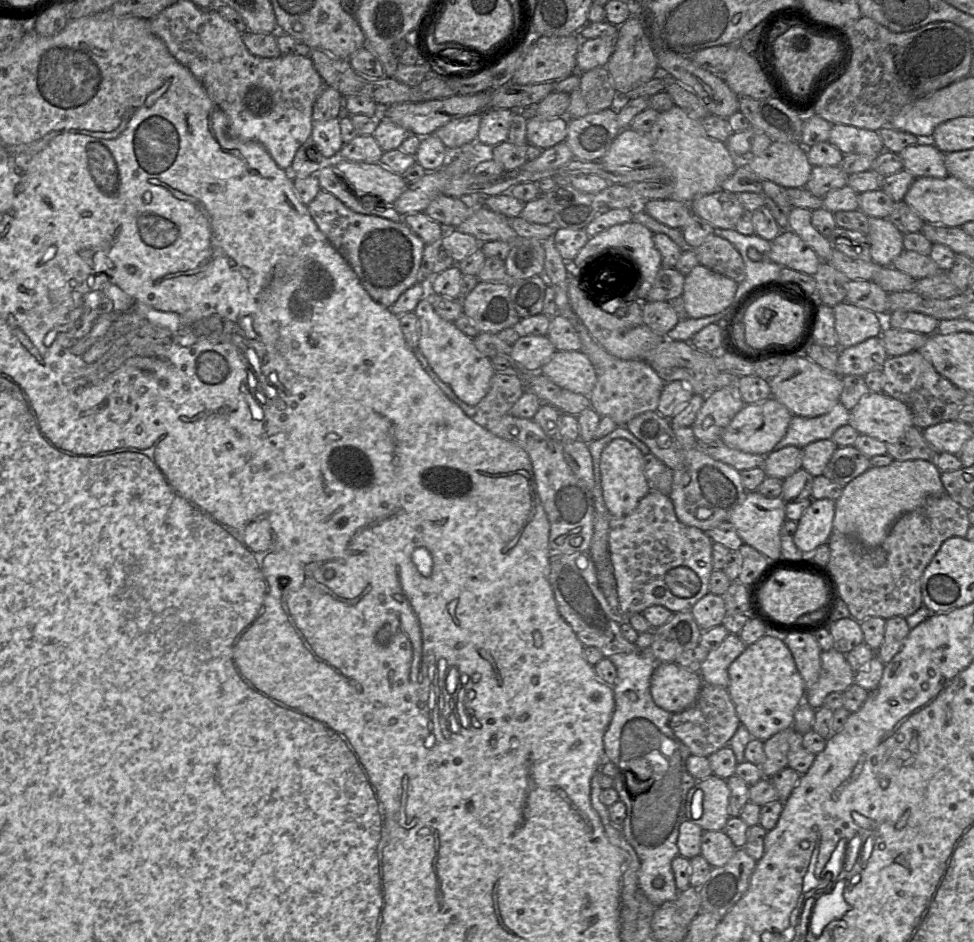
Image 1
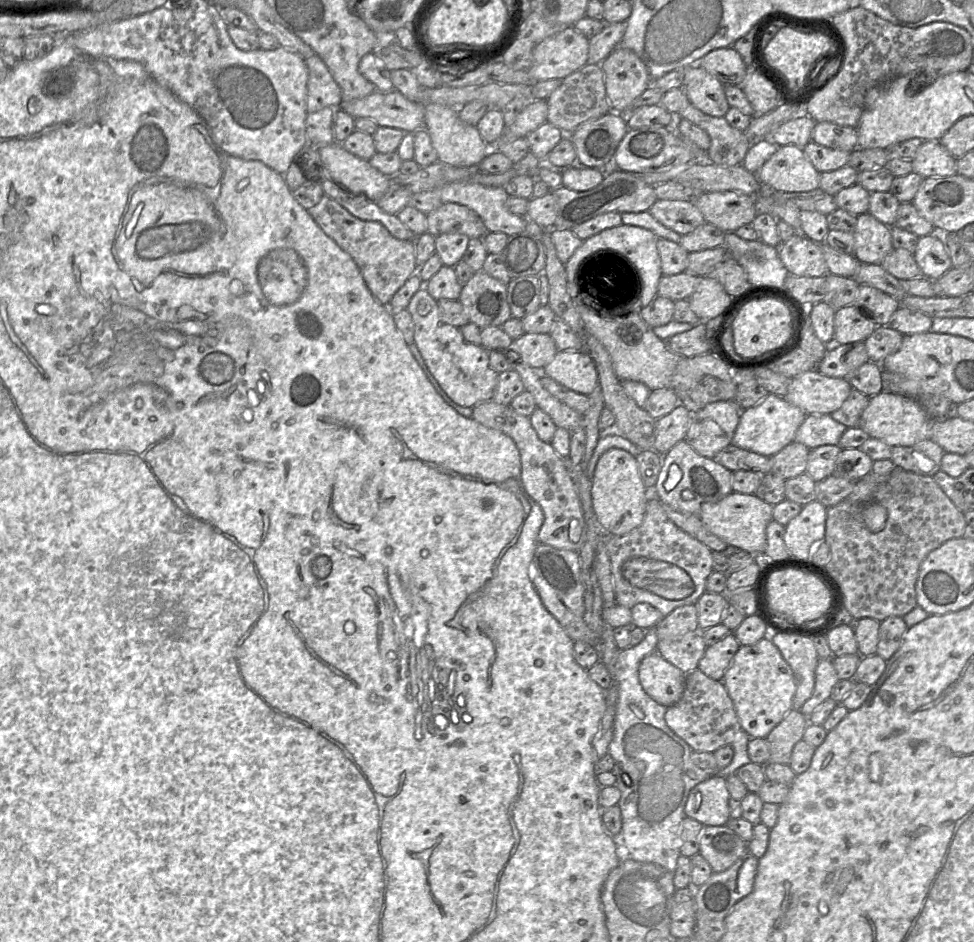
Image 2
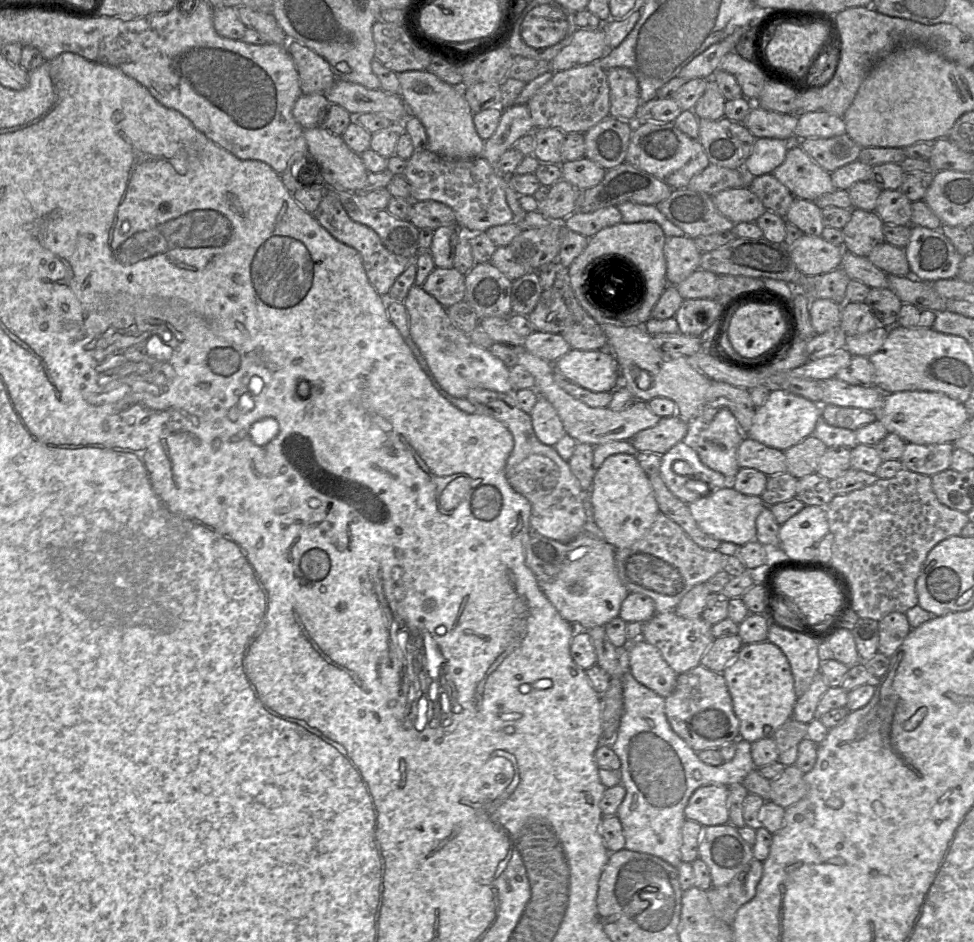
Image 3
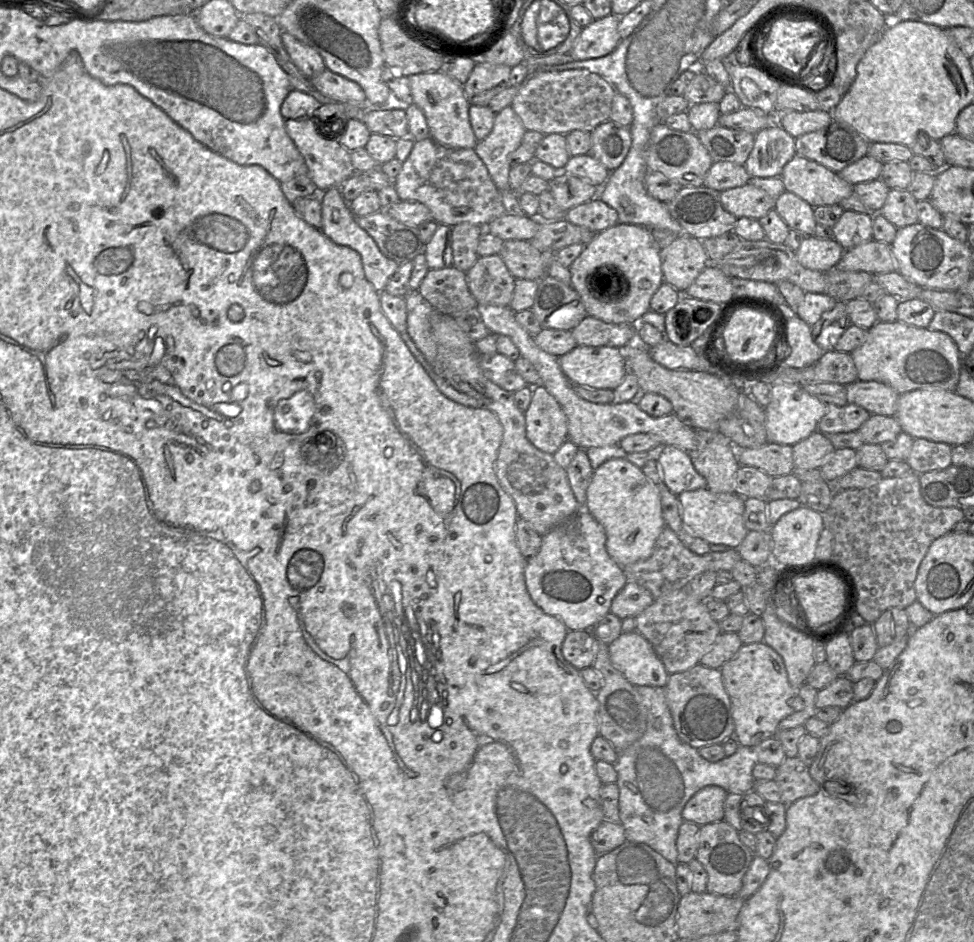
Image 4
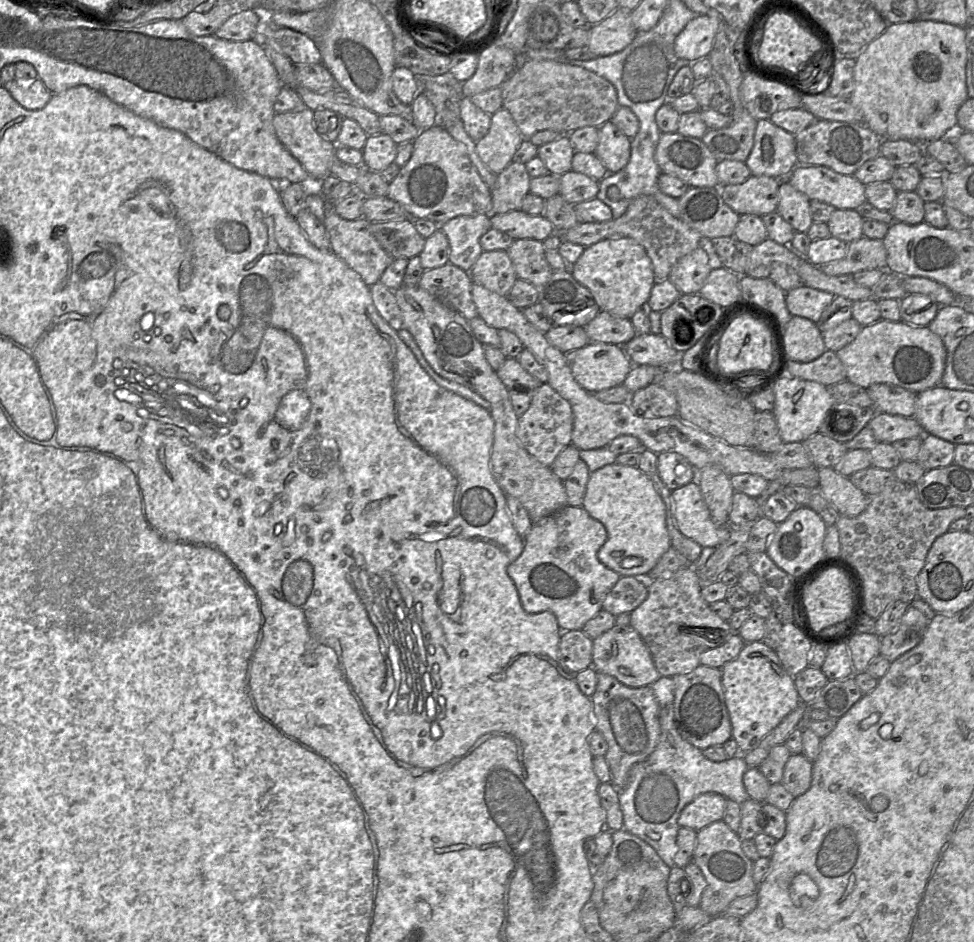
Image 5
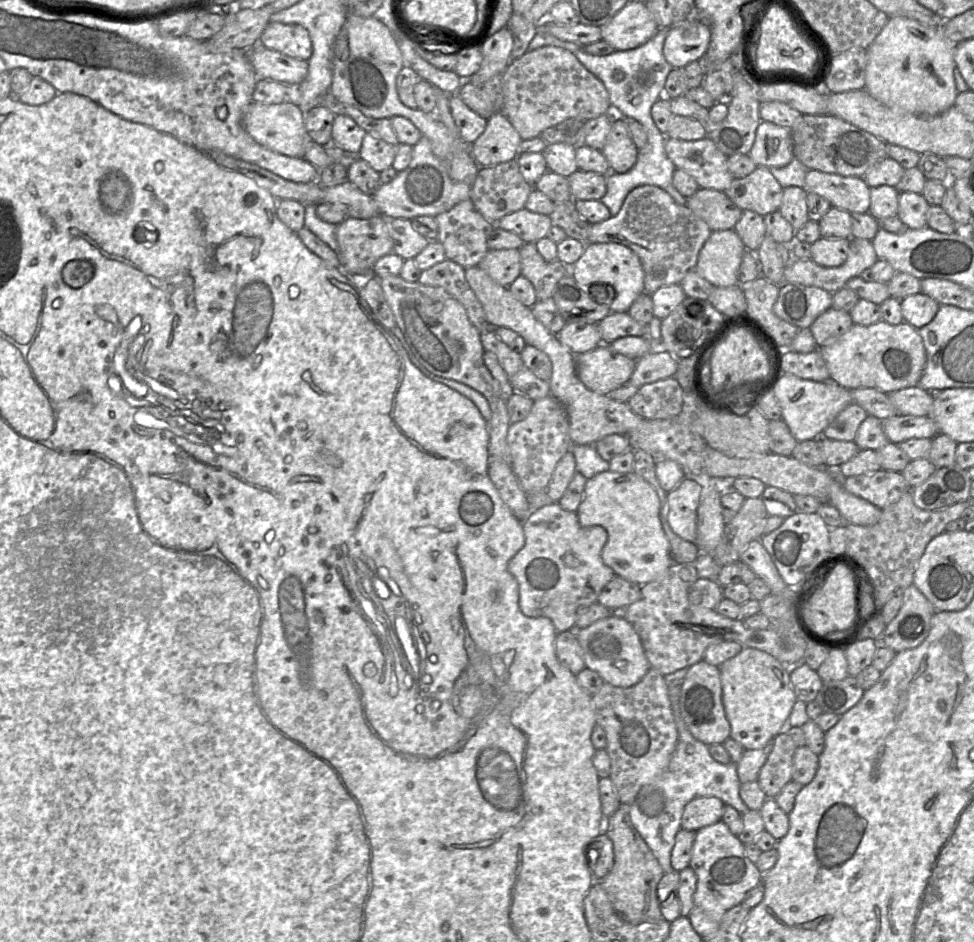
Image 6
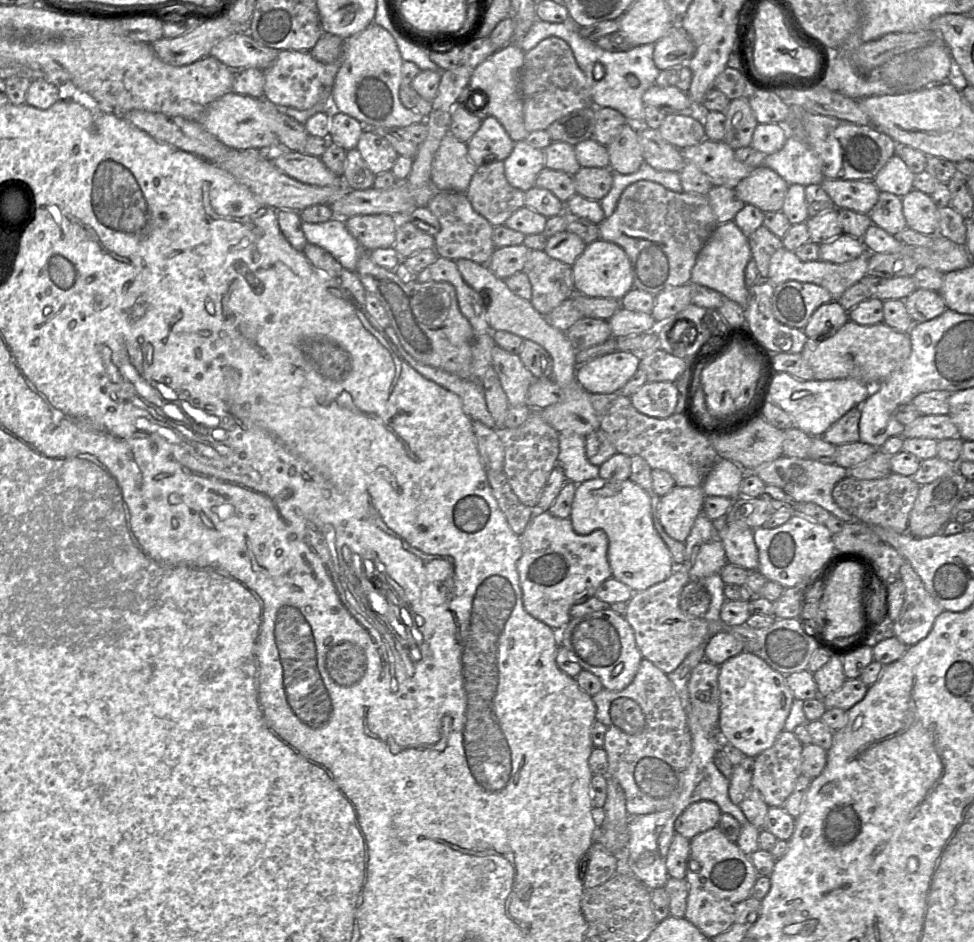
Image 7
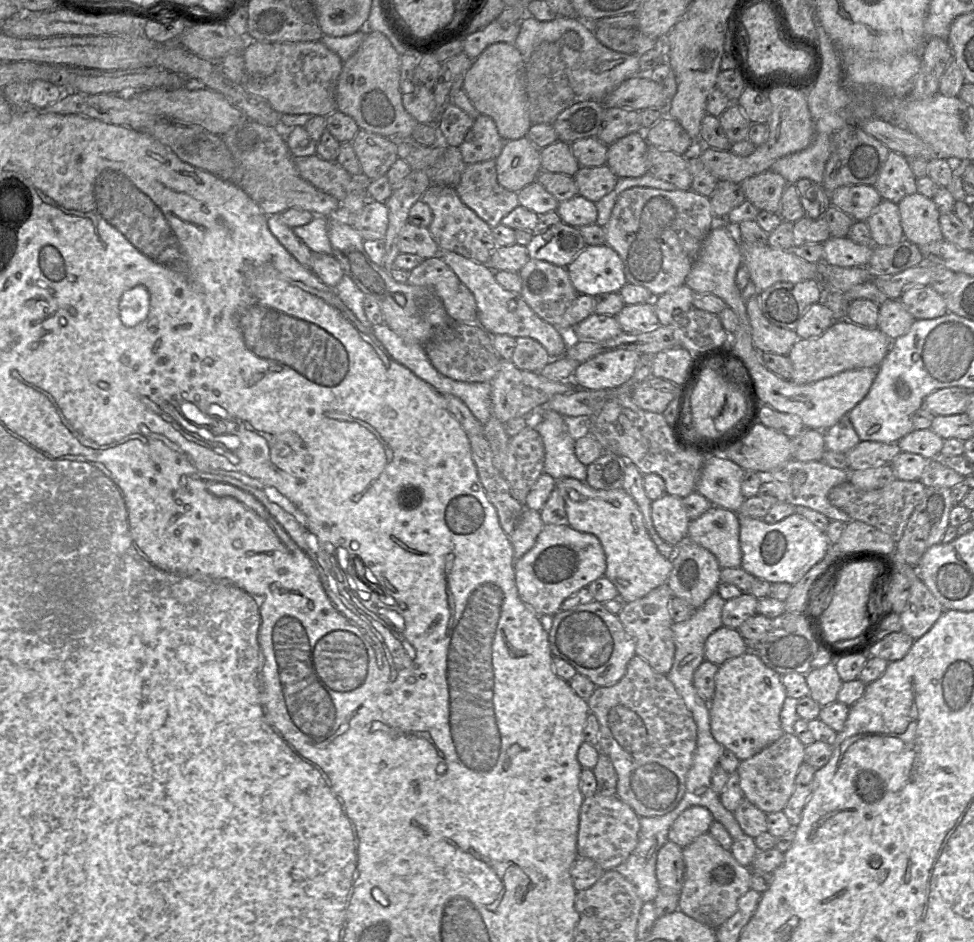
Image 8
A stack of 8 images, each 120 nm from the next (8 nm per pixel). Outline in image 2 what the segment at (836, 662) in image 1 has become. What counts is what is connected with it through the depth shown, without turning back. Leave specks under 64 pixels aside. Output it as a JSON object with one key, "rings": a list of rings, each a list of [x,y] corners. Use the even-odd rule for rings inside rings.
{"rings":[[[832,658],[820,659],[816,668],[814,691],[800,711],[809,717],[824,701],[830,698],[831,692],[839,680]]]}

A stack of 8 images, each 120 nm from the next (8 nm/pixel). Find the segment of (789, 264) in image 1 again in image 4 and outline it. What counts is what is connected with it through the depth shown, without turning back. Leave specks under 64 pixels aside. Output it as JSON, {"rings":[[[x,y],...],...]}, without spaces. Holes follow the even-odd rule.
{"rings":[[[807,236],[795,251],[798,261],[805,268],[820,272],[833,270],[845,250],[835,239]]]}

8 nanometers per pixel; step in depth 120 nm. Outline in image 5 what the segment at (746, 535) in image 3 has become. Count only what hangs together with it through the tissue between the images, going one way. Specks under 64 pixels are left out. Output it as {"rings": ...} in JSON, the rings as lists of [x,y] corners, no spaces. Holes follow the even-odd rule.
{"rings":[[[697,480],[672,491],[674,501],[674,515],[681,533],[694,540],[702,547],[718,547],[725,542],[731,534],[731,526],[720,526],[712,520],[709,508],[704,500]]]}

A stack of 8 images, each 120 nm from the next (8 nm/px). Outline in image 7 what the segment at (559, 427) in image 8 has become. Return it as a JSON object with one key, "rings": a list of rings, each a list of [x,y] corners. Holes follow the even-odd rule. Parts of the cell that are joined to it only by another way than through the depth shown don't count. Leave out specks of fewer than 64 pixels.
{"rings":[[[562,431],[559,433],[558,466],[562,468],[567,481],[576,485],[599,477],[599,467],[591,464],[587,459],[585,438],[571,431]]]}

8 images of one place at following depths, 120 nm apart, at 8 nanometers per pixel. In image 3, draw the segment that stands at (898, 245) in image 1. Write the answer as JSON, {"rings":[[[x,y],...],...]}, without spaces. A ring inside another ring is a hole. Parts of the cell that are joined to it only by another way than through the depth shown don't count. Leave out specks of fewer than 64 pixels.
{"rings":[[[852,209],[849,222],[841,230],[844,249],[856,256],[866,257],[875,246],[885,242],[883,225],[875,211]]]}

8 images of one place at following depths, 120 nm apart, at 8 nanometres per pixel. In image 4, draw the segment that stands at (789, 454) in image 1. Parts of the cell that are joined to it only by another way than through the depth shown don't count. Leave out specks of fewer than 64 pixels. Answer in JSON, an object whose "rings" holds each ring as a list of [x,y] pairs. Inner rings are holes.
{"rings":[[[815,431],[809,437],[792,446],[794,470],[821,469],[833,455],[835,447],[827,435]]]}

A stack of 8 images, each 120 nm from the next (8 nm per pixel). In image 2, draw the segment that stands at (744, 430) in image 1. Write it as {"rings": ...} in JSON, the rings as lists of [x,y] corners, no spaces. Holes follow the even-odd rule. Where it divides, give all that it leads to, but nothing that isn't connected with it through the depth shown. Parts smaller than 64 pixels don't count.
{"rings":[[[768,394],[757,405],[742,410],[732,444],[741,449],[772,457],[794,442],[796,433],[806,416],[804,411],[790,404],[784,397]]]}

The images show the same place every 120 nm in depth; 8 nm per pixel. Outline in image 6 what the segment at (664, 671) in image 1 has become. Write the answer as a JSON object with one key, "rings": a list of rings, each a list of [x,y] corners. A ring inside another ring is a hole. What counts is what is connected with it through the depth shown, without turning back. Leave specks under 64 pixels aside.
{"rings":[[[611,614],[583,629],[575,635],[583,651],[585,667],[596,671],[608,684],[628,688],[637,684],[651,668],[638,634],[624,618]]]}

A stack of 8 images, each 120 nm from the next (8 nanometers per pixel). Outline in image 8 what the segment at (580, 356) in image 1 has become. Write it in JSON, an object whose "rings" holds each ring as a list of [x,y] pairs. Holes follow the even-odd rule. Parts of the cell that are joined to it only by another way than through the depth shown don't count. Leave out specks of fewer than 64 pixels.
{"rings":[[[614,349],[600,353],[578,365],[572,382],[580,389],[608,389],[628,385],[640,354],[632,350]]]}

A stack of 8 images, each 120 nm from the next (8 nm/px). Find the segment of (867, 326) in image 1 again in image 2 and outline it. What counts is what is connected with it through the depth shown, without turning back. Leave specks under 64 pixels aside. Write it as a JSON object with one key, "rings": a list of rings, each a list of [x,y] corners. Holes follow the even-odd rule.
{"rings":[[[850,304],[835,310],[834,344],[851,344],[865,341],[877,324],[866,307]]]}

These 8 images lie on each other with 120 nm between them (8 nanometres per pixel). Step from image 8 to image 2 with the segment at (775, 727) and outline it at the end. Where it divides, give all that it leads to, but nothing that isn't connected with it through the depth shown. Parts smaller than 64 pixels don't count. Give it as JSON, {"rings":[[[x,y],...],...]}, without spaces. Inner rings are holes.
{"rings":[[[766,636],[755,644],[741,646],[725,672],[722,682],[733,702],[741,729],[751,738],[767,738],[793,707],[796,692],[795,676],[770,636]]]}

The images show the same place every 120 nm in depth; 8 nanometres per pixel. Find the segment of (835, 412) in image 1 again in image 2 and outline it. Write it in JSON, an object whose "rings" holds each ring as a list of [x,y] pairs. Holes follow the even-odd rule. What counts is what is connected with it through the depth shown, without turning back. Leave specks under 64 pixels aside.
{"rings":[[[807,414],[794,442],[801,443],[810,450],[823,445],[839,445],[841,436],[847,428],[834,420],[831,415]]]}

